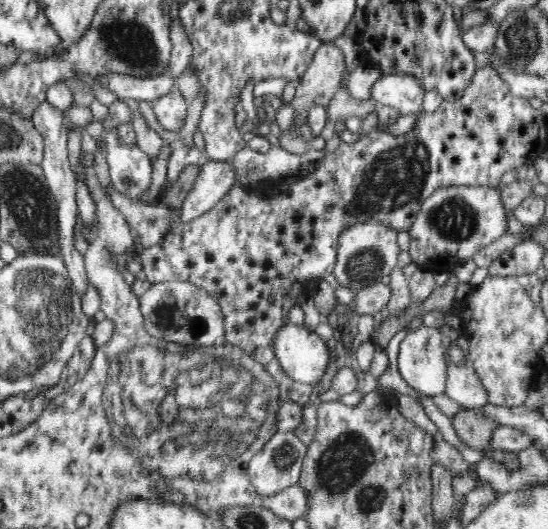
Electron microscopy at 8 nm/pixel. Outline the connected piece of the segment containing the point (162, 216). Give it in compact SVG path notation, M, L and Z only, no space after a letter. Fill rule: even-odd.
M114 186L109 191L113 206L128 220L130 230L136 233L134 238L140 238L140 245L145 249L161 243L171 225L178 221L178 209L159 202L148 204L134 200Z

